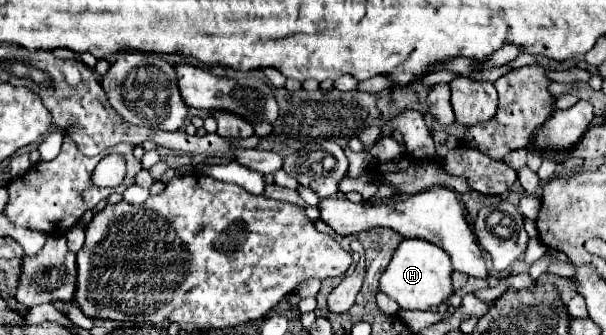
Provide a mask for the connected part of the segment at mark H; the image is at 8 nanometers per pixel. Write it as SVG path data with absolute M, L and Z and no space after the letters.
M405 238L395 250L389 266L385 268L379 290L393 298L403 310L435 310L453 294L451 274L451 258L445 254L445 250L419 238Z

